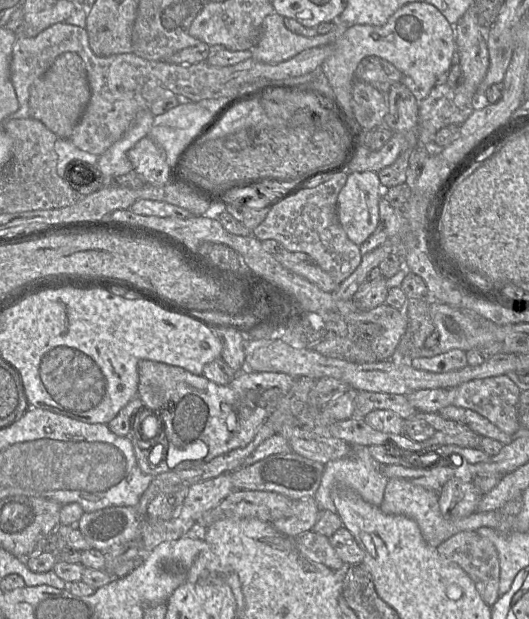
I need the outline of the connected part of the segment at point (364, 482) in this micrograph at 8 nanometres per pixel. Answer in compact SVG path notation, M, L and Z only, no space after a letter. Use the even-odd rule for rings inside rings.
M351 445L352 454L340 460L330 461L325 464L325 470L320 486L314 495L320 510L337 512L331 497L331 490L335 486L347 487L355 490L366 502L380 507L383 499L388 478L382 473L382 464L376 461L369 452L369 447Z

